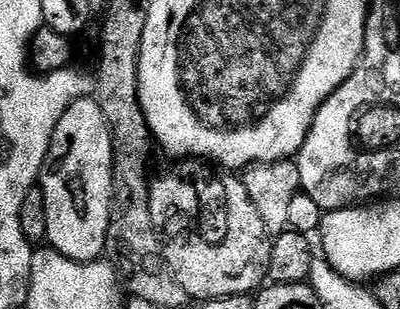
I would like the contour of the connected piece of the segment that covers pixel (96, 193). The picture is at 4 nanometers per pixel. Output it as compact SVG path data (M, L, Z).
M94 96L77 99L67 108L57 127L49 134L47 158L39 170L38 188L44 197L45 223L47 224L46 244L74 261L98 261L107 248L107 232L111 218L113 187L113 139L101 115L101 107Z

